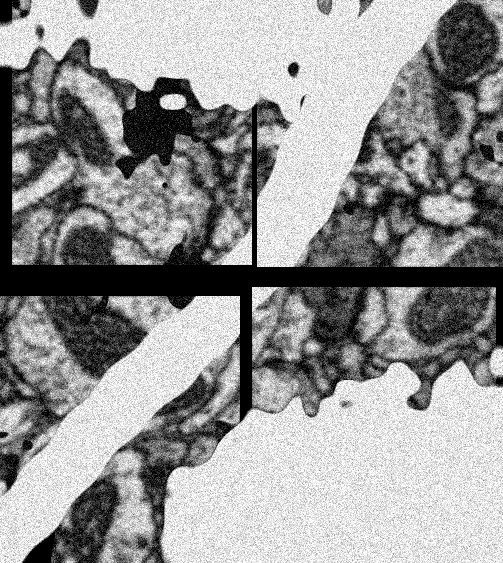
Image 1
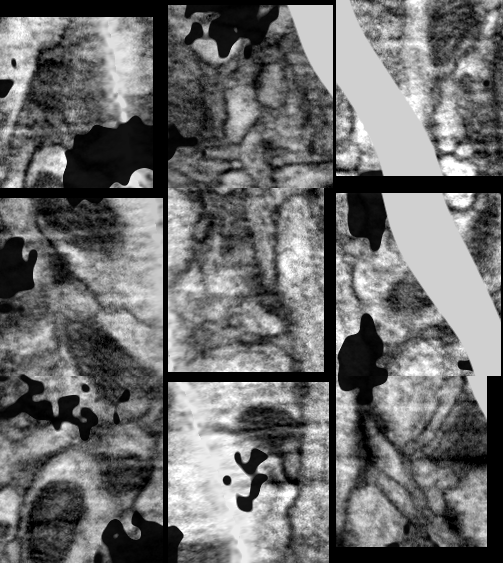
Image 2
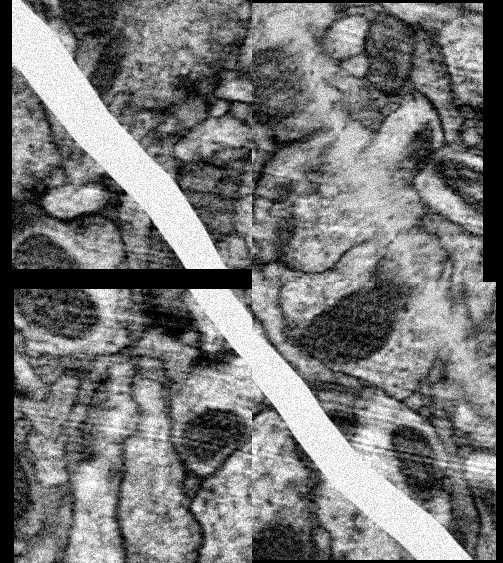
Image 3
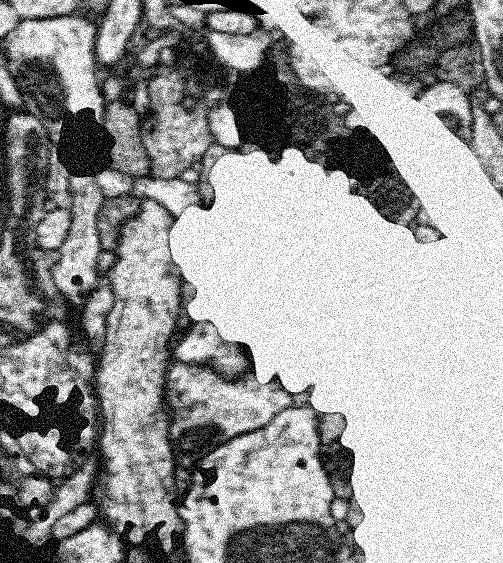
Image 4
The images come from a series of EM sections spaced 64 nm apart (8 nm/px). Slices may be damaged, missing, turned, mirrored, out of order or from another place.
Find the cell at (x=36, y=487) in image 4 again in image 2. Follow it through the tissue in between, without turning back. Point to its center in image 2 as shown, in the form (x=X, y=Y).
(x=425, y=474)

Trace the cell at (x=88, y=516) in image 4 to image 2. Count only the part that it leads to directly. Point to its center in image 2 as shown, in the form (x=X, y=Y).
(x=405, y=503)

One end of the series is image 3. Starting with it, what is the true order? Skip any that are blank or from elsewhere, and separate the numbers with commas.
3, 1, 2, 4

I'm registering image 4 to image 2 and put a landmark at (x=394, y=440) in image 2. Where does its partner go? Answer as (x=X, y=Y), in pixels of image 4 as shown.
(x=63, y=475)

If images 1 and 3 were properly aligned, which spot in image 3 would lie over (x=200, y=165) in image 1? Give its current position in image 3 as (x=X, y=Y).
(x=282, y=177)

